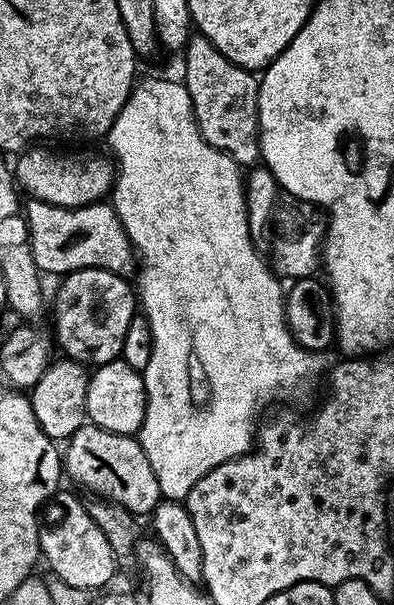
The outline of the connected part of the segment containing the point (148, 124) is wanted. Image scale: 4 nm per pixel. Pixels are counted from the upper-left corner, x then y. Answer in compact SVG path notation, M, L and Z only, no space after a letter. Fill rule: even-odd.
M140 78L132 87L121 113L113 121L105 139L106 142L111 142L112 153L110 152L110 154L113 156L114 166L117 168L113 184L113 196L115 195L113 206L119 214L119 220L129 241L135 246L139 266L137 303L142 314L149 321L149 329L153 333L153 354L149 357L149 365L141 372L143 384L147 390L147 408L143 428L137 433L137 438L145 449L145 457L149 457L149 465L153 465L153 473L157 473L160 496L164 499L183 501L193 489L193 485L197 485L197 481L201 481L201 477L205 477L205 473L217 469L217 465L221 465L225 461L236 459L238 455L250 452L253 446L253 436L257 431L255 418L270 403L275 403L278 399L284 399L287 403L299 403L302 399L310 397L311 390L314 389L315 382L319 379L319 374L321 374L320 379L324 374L324 356L313 351L304 351L295 344L295 339L289 333L283 308L284 284L279 284L282 283L280 276L275 274L269 266L268 260L256 251L251 243L244 172L239 164L234 163L225 153L213 149L213 145L209 145L205 141L205 137L201 137L195 120L195 111L191 107L191 98L182 82L174 83L171 79ZM145 195L151 195L151 212L135 211L135 205Z

